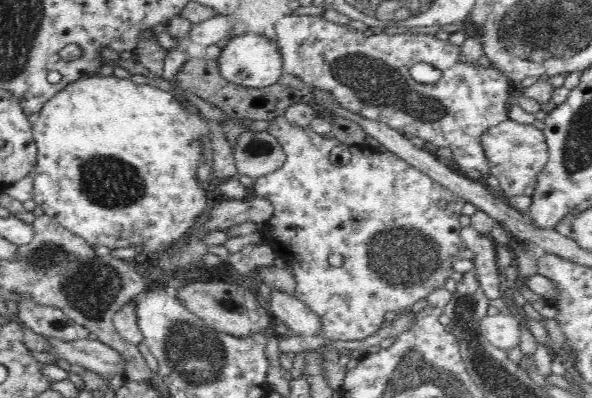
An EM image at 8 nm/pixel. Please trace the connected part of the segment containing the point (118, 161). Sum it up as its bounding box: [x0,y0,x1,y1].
[33,75,213,258]

